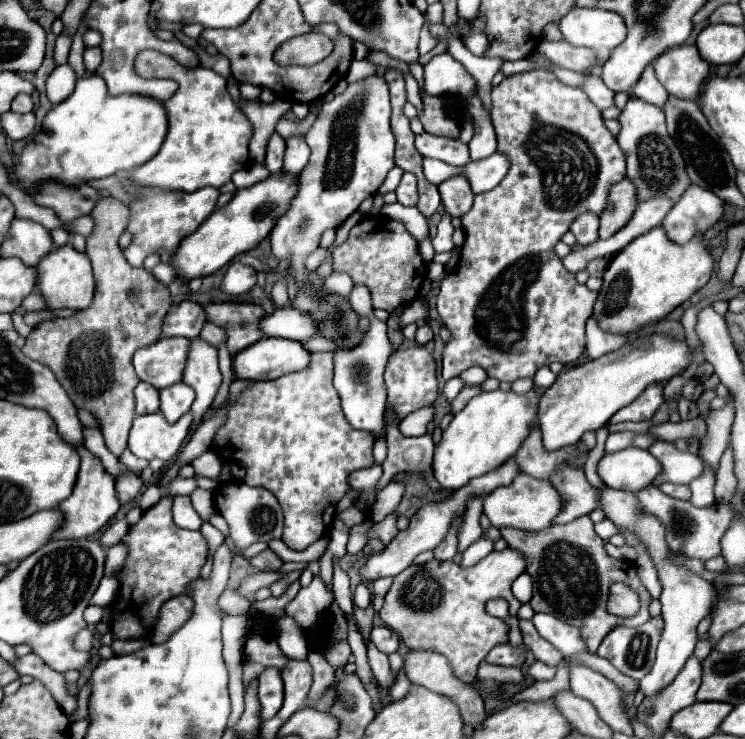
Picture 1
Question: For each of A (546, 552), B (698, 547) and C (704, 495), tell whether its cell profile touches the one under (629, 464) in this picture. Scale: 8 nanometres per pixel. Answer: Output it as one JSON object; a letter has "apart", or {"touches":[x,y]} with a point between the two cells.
{"A":"apart","B":{"touches":[644,488]},"C":"apart"}

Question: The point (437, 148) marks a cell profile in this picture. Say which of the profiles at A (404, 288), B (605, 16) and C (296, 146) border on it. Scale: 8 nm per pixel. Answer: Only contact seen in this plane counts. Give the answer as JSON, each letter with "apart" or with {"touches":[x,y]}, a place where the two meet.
{"A":"apart","B":"apart","C":"apart"}

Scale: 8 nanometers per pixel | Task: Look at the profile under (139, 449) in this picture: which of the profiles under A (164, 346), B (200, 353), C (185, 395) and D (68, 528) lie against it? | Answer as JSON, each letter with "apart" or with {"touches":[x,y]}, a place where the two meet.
{"A":"apart","B":{"touches":[192,418]},"C":{"touches":[169,421]},"D":"apart"}

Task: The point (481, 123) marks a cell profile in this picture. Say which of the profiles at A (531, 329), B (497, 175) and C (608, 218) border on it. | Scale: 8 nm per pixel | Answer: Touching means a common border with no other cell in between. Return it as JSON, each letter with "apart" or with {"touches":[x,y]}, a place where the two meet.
{"A":{"touches":[494,131]},"B":{"touches":[485,157]},"C":"apart"}

